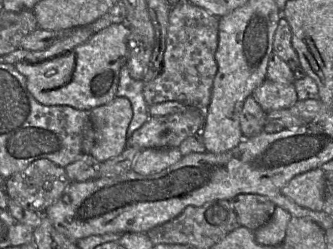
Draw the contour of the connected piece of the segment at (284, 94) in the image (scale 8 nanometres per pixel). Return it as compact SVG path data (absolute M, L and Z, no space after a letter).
M265 79L252 95L266 113L272 110L289 109L298 100L294 83L280 84L268 79Z

